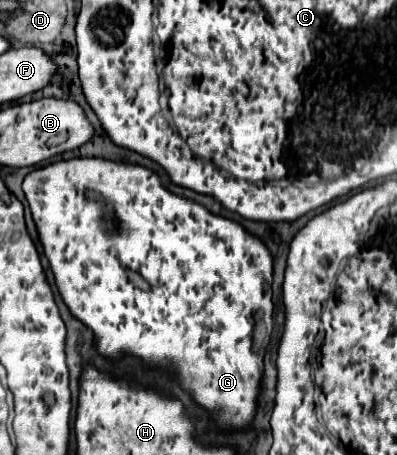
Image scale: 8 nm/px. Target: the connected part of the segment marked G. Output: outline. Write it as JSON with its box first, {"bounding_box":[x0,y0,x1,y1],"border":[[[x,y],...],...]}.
{"bounding_box":[23,158,273,432],"border":[[[105,158],[61,160],[27,174],[27,178],[23,180],[23,192],[27,196],[33,222],[37,226],[41,246],[55,274],[57,290],[63,302],[67,304],[67,308],[71,310],[71,314],[93,332],[93,344],[97,352],[107,360],[121,360],[123,356],[135,356],[149,368],[161,368],[169,372],[191,396],[191,400],[199,408],[209,412],[209,418],[217,424],[221,432],[237,432],[249,428],[259,406],[259,384],[265,370],[265,350],[271,342],[271,332],[273,332],[273,300],[271,300],[273,256],[269,254],[265,244],[257,236],[251,236],[235,220],[211,214],[205,206],[175,196],[171,190],[163,186],[161,178],[153,170],[139,164],[113,162]]]}

